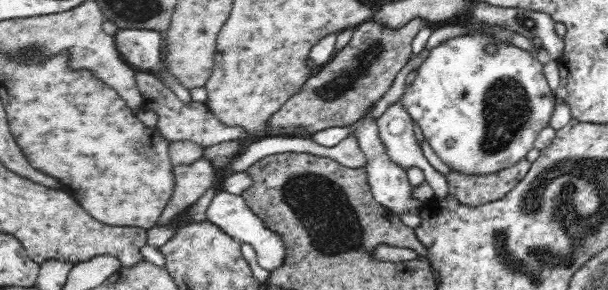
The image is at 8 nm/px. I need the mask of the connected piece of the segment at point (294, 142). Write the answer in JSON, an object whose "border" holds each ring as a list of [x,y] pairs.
{"border":[[[294,134],[294,136],[264,136],[264,138],[260,138],[258,142],[254,142],[252,146],[248,146],[246,152],[244,152],[242,156],[238,156],[238,158],[232,162],[232,166],[230,166],[228,170],[218,172],[218,174],[216,174],[216,182],[222,182],[228,174],[234,174],[234,172],[246,172],[250,166],[254,166],[258,160],[262,160],[262,158],[266,158],[266,156],[272,156],[272,154],[286,154],[286,152],[314,154],[314,156],[320,156],[320,158],[330,158],[330,160],[336,160],[336,162],[340,162],[342,166],[352,168],[352,170],[356,170],[356,168],[366,168],[366,164],[368,164],[368,160],[366,160],[366,156],[364,156],[364,152],[362,152],[362,148],[358,146],[358,142],[356,142],[354,136],[342,140],[340,144],[332,146],[332,148],[320,146],[320,144],[314,142],[310,136],[298,136],[298,134]]]}

